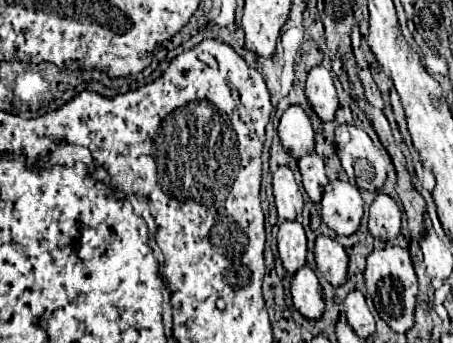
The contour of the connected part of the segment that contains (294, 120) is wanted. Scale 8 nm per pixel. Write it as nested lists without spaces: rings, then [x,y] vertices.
[[[290,105],[278,125],[278,137],[286,153],[302,157],[314,149],[314,129],[300,105]]]

